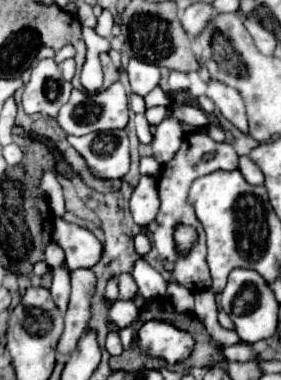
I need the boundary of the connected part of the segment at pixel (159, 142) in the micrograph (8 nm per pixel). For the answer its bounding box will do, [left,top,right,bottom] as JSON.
[153,119,183,165]

